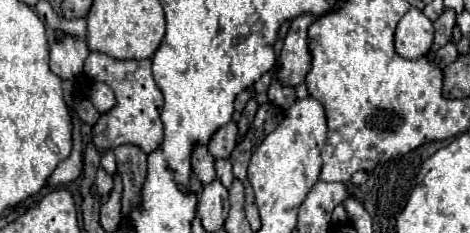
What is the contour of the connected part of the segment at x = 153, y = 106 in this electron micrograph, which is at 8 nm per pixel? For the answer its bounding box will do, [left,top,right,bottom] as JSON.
[84,52,164,154]

